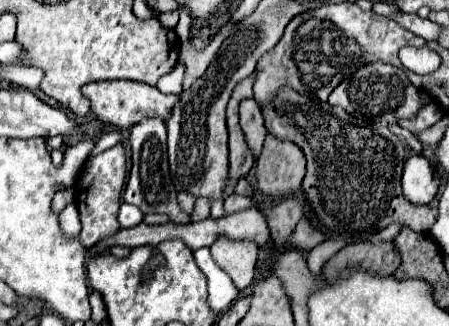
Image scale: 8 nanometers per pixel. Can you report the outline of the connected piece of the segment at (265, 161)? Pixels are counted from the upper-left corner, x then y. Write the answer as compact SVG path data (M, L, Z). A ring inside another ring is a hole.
M267 134L263 152L257 158L257 184L259 192L263 196L273 196L273 198L285 198L289 194L299 192L301 182L305 176L305 156L301 154L301 148L295 146L293 142L283 142Z

